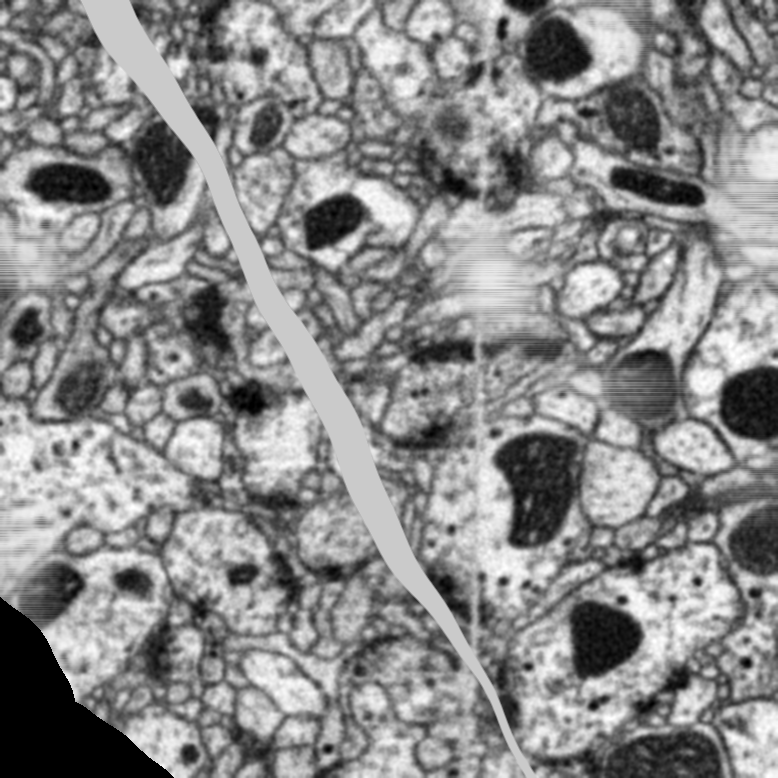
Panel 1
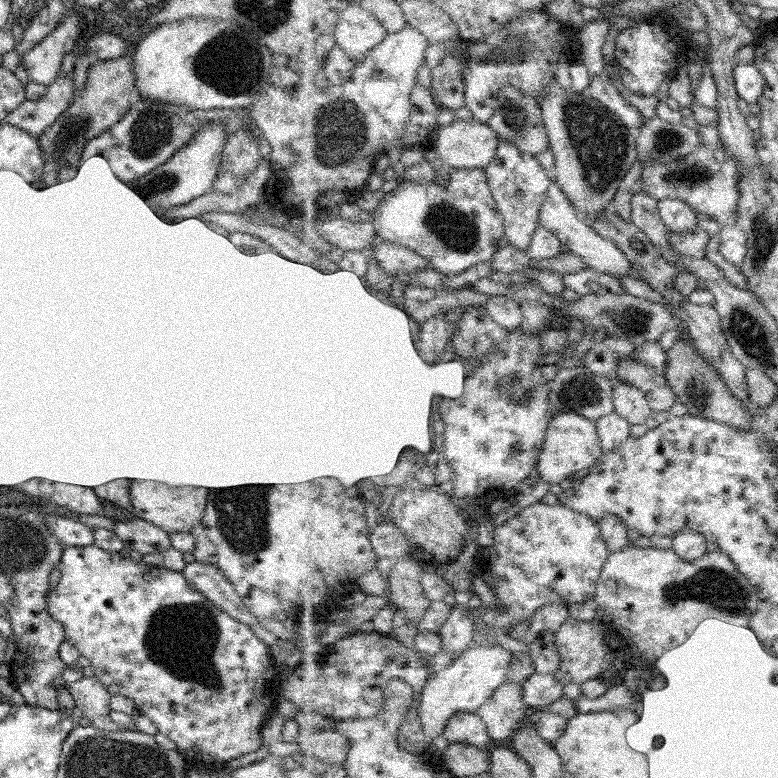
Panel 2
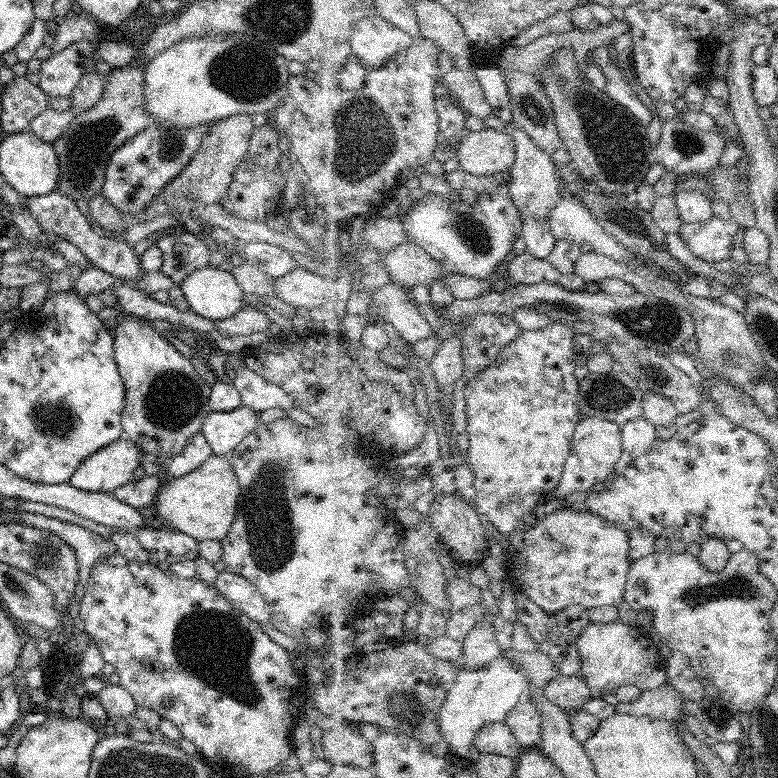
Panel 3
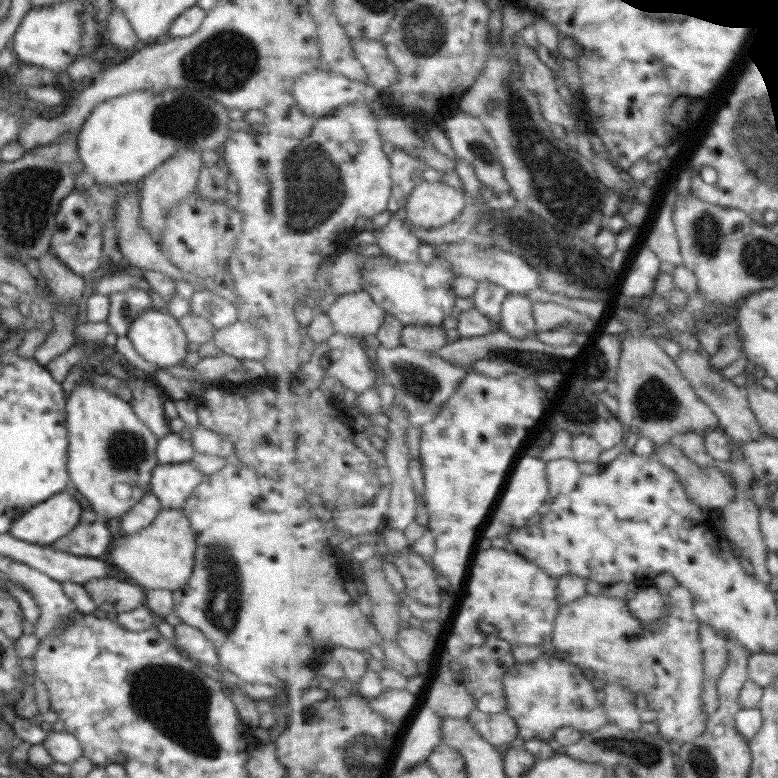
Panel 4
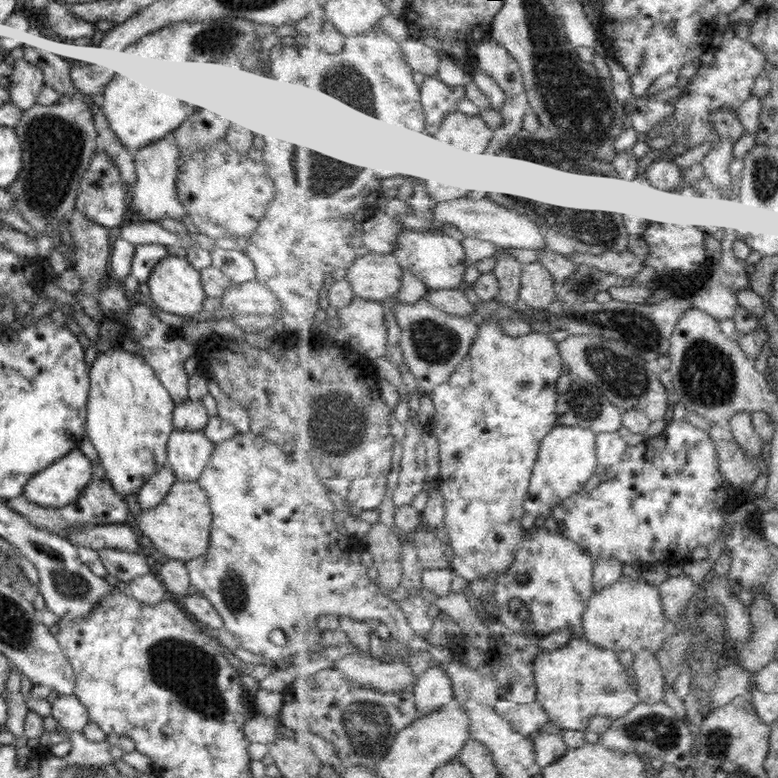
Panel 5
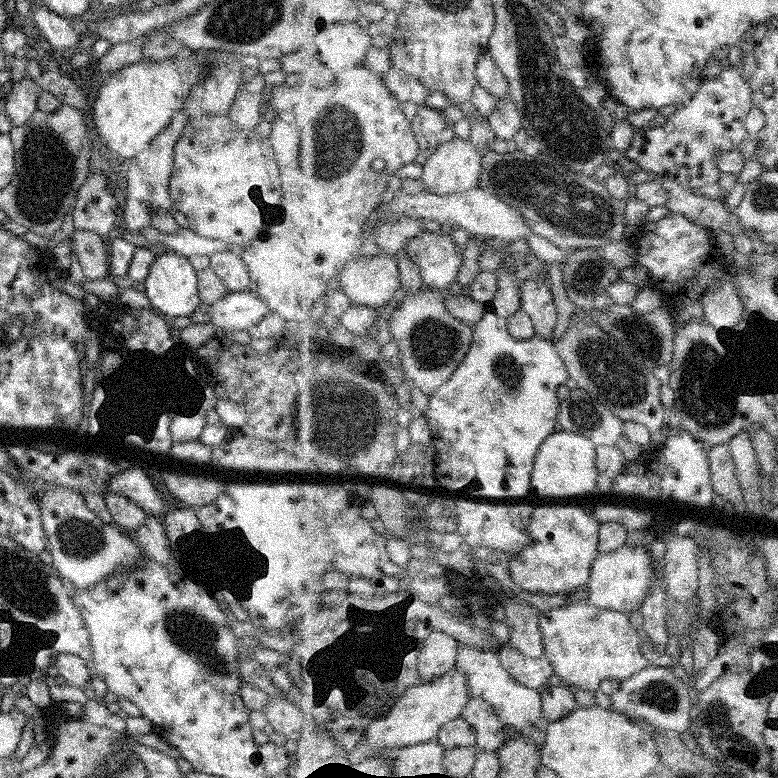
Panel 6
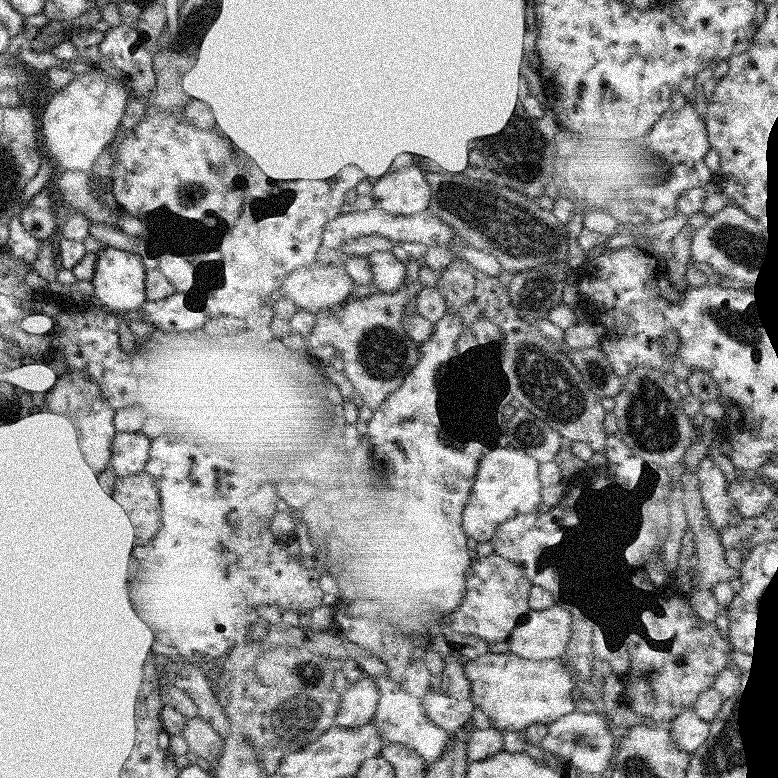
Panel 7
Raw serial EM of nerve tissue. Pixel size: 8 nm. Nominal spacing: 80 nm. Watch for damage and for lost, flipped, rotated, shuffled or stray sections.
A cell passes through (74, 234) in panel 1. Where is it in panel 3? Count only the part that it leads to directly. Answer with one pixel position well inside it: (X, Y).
(695, 206)

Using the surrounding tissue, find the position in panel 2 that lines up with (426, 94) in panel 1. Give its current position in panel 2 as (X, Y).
(365, 101)

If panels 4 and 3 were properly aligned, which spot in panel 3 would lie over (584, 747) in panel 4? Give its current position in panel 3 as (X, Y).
(648, 706)

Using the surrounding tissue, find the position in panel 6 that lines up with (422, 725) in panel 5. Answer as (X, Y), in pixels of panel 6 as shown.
(431, 681)

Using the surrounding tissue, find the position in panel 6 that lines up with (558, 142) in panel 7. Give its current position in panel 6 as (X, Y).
(601, 112)

